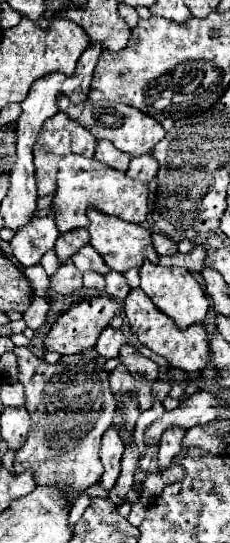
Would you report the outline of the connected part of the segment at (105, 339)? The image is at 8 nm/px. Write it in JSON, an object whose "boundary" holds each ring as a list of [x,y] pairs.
{"boundary":[[[106,326],[100,336],[98,336],[98,342],[96,342],[96,348],[100,352],[100,356],[104,358],[114,358],[118,356],[120,352],[120,346],[124,344],[124,332],[122,330],[116,330],[112,326]]]}

